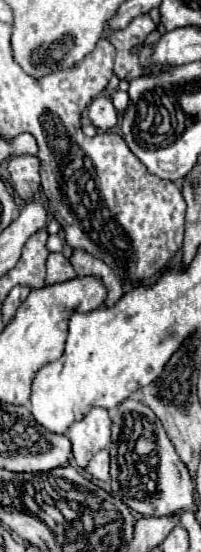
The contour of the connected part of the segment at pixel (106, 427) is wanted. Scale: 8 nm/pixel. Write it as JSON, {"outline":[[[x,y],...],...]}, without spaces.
{"outline":[[[95,406],[89,410],[89,414],[75,422],[69,430],[67,436],[73,444],[73,456],[75,462],[85,468],[89,458],[97,454],[99,450],[107,448],[111,444],[111,418],[109,412],[101,406]]]}

